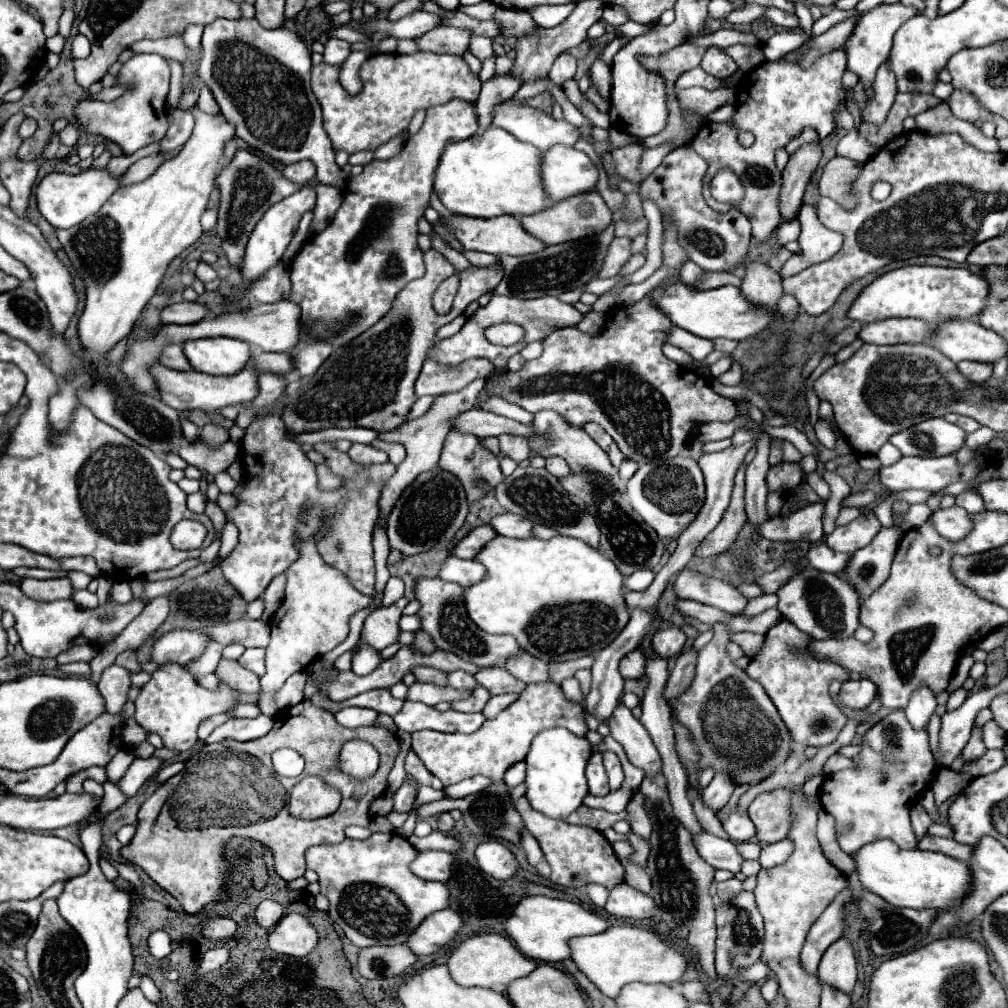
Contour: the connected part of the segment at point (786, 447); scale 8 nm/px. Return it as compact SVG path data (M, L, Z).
M780 440L780 446L782 446L782 454L784 454L786 462L800 462L802 460L802 454L790 442Z

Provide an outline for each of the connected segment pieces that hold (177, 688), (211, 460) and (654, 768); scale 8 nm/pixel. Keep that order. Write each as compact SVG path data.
M162 664L152 674L152 680L142 686L142 692L136 700L134 718L142 728L156 732L164 740L166 748L184 752L196 744L198 740L196 732L200 722L210 716L226 712L232 706L234 698L240 698L240 702L254 702L254 704L258 702L258 694L238 694L226 684L220 684L216 692L208 692L180 664Z
M182 442L178 454L184 454L186 462L200 468L200 470L208 470L208 474L216 476L218 472L228 470L228 466L240 458L242 448L238 442L224 442L218 450L210 450L204 442L194 442L194 444L186 444Z
M620 702L616 706L616 712L612 714L610 722L610 734L616 742L620 742L630 758L630 762L646 772L646 776L652 776L660 770L660 756L656 746L652 744L646 728L630 714L630 710Z

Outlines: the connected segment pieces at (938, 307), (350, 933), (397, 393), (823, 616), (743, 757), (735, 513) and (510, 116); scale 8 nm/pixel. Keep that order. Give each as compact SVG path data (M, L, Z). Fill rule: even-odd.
M904 266L890 270L870 282L848 308L848 318L856 322L874 322L882 318L920 318L924 322L940 322L948 318L976 318L988 298L988 282L972 274L964 266Z
M372 834L366 840L346 838L340 844L330 846L312 846L306 852L308 868L312 868L322 886L322 894L330 900L328 916L334 924L338 924L346 938L358 948L366 946L394 946L404 944L408 934L432 912L444 910L448 906L448 888L442 882L430 882L416 878L408 864L416 858L416 848L398 834Z
M432 248L424 254L426 274L418 280L412 280L394 300L392 310L380 318L368 332L360 334L352 344L336 348L328 360L318 368L312 380L304 382L296 394L290 396L288 406L282 412L284 424L296 432L314 432L324 428L352 428L362 426L376 432L388 432L400 428L414 402L414 384L426 360L426 352L436 342L436 332L444 324L460 316L466 306L478 300L488 290L494 290L502 280L500 262L496 268L476 268L470 266L464 272L456 272L452 264ZM458 274L460 288L454 298L452 310L448 314L438 314L432 306L432 296L442 280Z
M806 568L804 572L788 580L788 584L784 584L776 594L778 594L776 608L780 610L780 614L810 638L820 638L820 640L828 640L832 636L850 638L860 626L858 620L860 592L856 592L852 584L838 578L836 574L826 574L814 568Z
M722 624L714 626L714 638L700 650L694 680L682 694L670 700L670 708L676 722L690 730L696 748L700 748L700 770L710 766L714 772L728 774L736 786L754 786L786 762L786 758L792 754L792 736L788 736L788 728L780 720L780 714L764 688L748 678L748 674L734 666L734 662L728 658L724 648L728 636L728 628L724 628Z
M742 464L738 468L738 472L736 472L730 506L726 508L726 512L724 512L720 524L716 526L716 530L712 530L702 540L702 544L696 548L696 556L700 556L700 558L716 556L718 552L728 550L736 542L738 532L746 524L746 512L744 512L744 470L746 470L746 464Z
M514 98L496 106L492 124L508 130L518 140L532 144L542 152L554 144L574 146L580 136L580 132L566 120L554 120L544 110L520 104Z

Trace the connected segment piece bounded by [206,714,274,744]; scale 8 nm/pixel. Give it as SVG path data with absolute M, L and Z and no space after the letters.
M260 714L258 718L254 720L248 720L248 718L230 718L228 722L224 722L222 726L218 726L208 738L206 742L212 744L212 742L222 742L222 740L256 740L256 738L262 738L266 736L274 726L274 720Z

